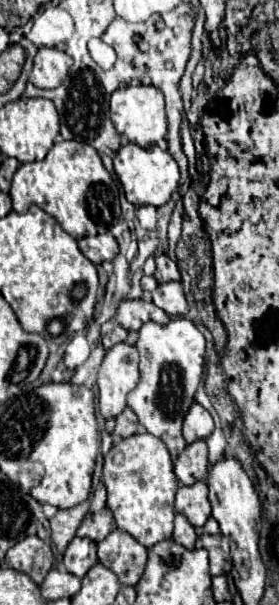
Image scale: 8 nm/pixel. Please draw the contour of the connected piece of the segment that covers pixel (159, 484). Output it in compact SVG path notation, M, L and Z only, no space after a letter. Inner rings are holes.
M136 433L116 443L104 457L102 483L108 491L106 507L112 511L118 529L130 533L144 547L172 537L174 495L178 483L170 453L158 437L150 433Z

